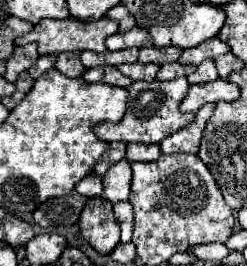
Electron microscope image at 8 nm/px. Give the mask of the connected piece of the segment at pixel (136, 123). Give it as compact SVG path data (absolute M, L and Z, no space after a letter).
M174 78L168 82L160 82L160 80L152 80L152 82L132 82L126 90L128 90L128 108L126 114L120 122L112 124L112 122L100 122L94 126L94 134L104 140L104 142L114 142L114 140L122 140L126 144L130 142L142 142L142 144L158 144L162 142L168 134L178 132L180 128L184 128L188 122L192 122L194 114L184 114L180 112L180 102L184 100L186 92L188 92L190 84L186 78Z

